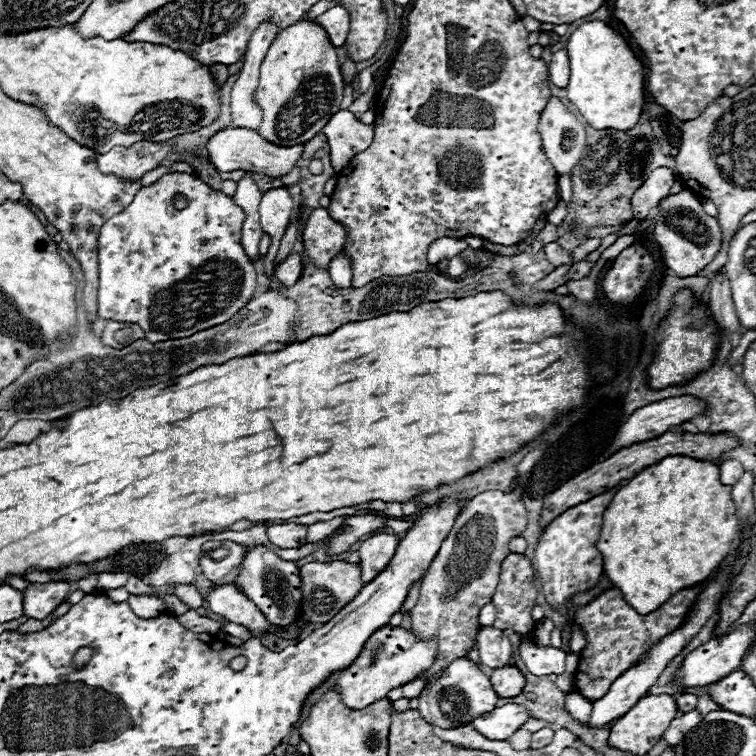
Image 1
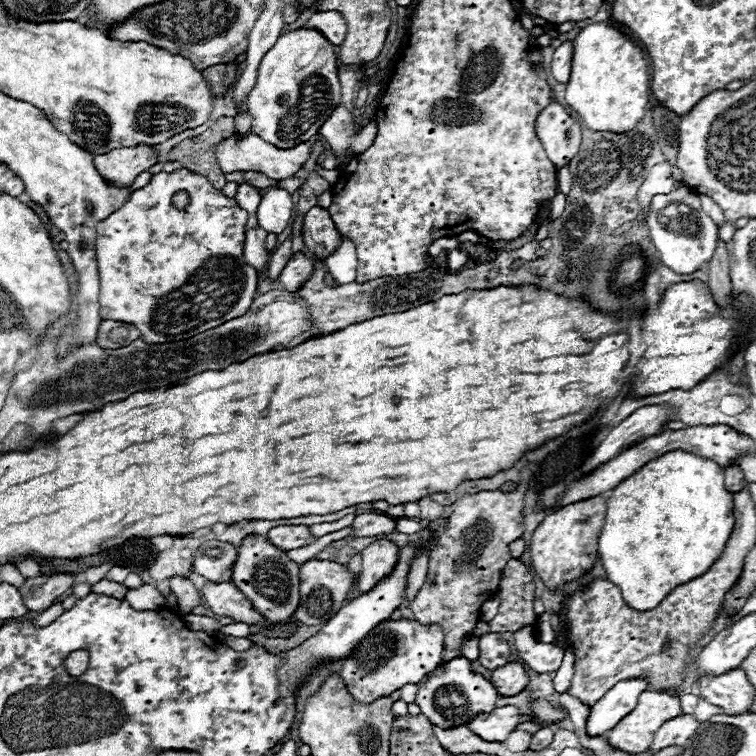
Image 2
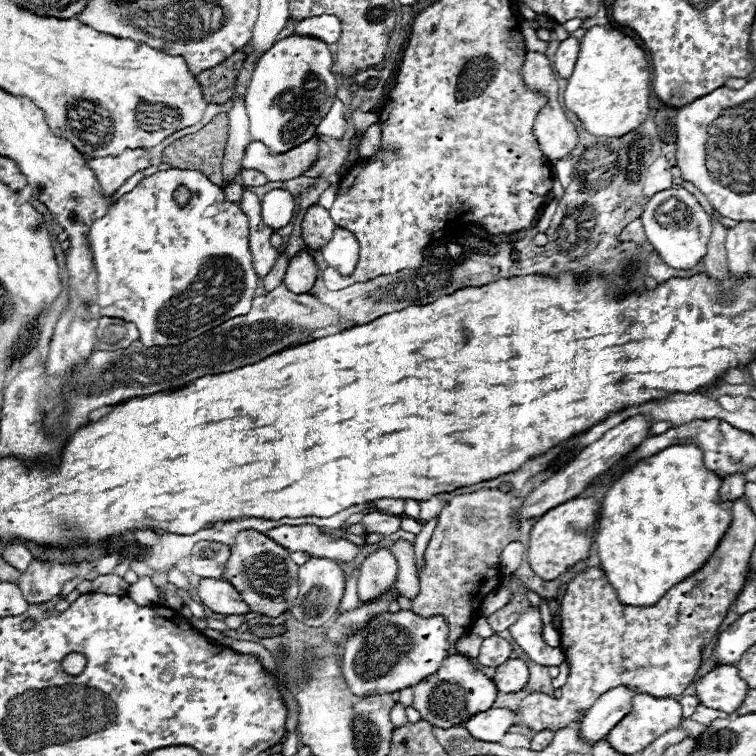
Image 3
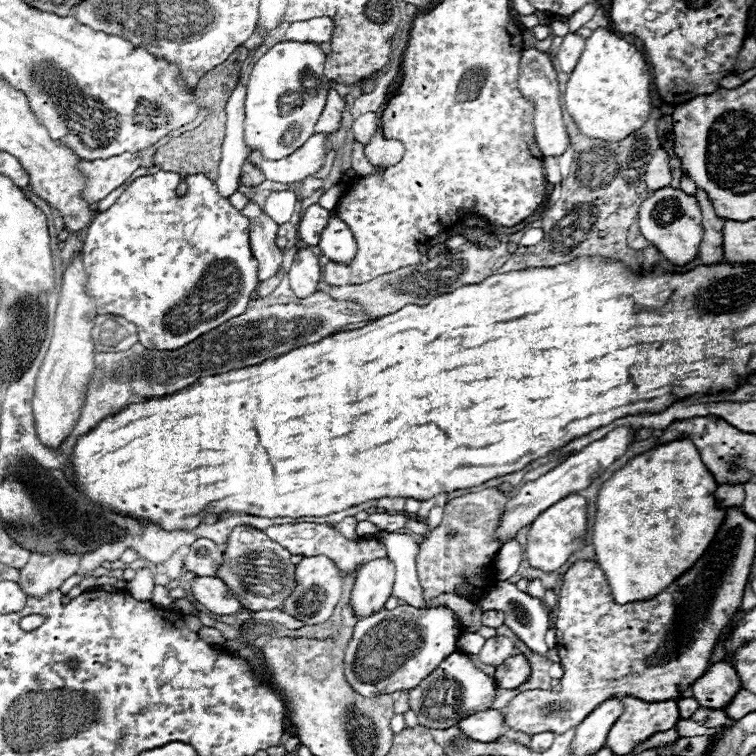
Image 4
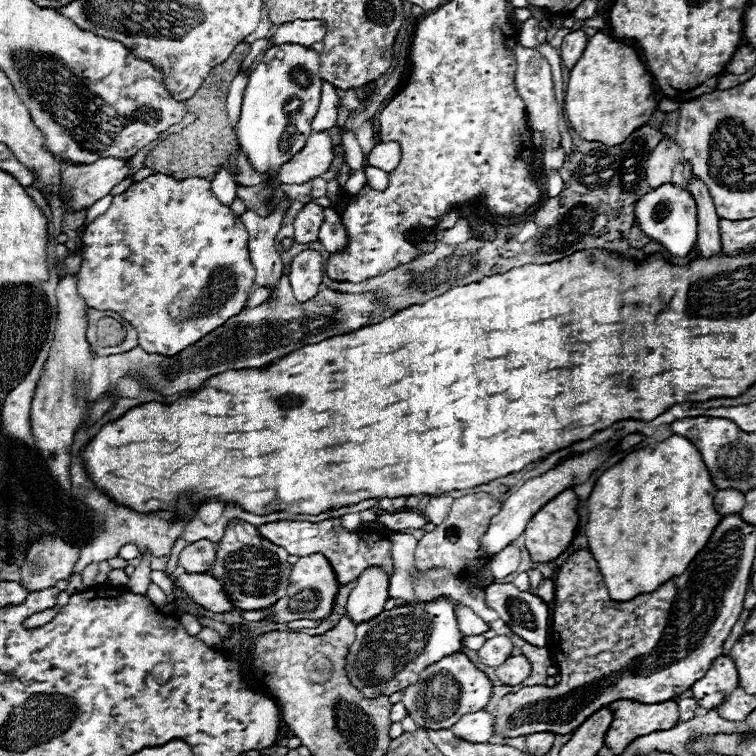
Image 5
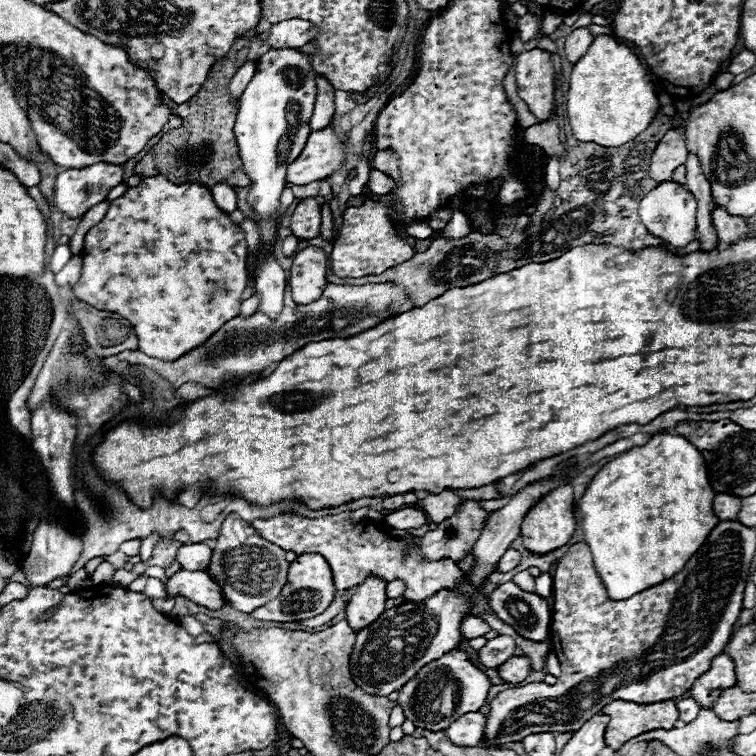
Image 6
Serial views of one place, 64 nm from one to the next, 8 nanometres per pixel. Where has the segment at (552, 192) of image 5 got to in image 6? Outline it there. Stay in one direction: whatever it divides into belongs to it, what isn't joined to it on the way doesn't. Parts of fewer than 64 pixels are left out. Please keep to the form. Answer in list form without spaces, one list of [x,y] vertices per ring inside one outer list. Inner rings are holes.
[[[557,157],[548,160],[545,173],[545,181],[548,183],[549,189],[551,191],[556,190],[560,183],[559,159]]]

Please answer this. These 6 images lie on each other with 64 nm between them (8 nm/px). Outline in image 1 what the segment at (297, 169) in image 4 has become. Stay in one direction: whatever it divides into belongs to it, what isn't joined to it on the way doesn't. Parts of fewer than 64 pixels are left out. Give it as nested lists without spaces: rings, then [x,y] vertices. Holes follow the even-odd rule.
[[[228,128],[212,134],[206,142],[206,152],[210,162],[216,166],[220,172],[232,172],[232,170],[252,170],[252,172],[262,172],[272,178],[280,178],[282,174],[288,174],[294,166],[296,160],[300,158],[302,146],[276,146],[264,138],[260,138],[258,132],[248,130],[248,128]]]

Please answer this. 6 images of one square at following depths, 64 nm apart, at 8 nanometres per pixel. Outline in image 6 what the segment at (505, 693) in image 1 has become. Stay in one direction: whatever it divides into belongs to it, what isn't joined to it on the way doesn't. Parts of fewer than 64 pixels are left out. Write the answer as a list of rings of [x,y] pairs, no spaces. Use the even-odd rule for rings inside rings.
[[[512,656],[512,658],[508,658],[508,662],[504,662],[504,666],[498,668],[498,676],[504,682],[518,684],[530,674],[530,668],[532,666],[530,666],[530,658],[528,656]]]

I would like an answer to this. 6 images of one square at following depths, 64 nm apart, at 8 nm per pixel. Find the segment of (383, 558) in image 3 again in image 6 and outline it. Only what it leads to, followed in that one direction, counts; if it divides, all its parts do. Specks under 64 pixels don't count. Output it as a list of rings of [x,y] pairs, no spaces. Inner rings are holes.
[[[368,576],[360,586],[356,586],[356,592],[350,596],[346,604],[346,620],[348,624],[358,632],[360,628],[372,624],[386,608],[384,602],[386,596],[386,582],[376,576]]]

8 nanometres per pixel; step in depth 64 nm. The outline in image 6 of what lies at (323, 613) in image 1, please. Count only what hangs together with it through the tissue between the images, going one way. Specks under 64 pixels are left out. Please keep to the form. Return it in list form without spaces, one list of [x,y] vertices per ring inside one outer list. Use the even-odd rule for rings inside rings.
[[[302,554],[294,562],[290,562],[288,582],[282,588],[280,596],[276,600],[256,608],[254,612],[250,612],[250,616],[254,620],[298,622],[298,620],[306,620],[306,618],[314,618],[314,616],[322,614],[332,604],[334,598],[336,598],[336,586],[334,586],[334,580],[332,580],[332,570],[330,570],[328,562],[324,560],[324,556],[320,556],[320,554]]]

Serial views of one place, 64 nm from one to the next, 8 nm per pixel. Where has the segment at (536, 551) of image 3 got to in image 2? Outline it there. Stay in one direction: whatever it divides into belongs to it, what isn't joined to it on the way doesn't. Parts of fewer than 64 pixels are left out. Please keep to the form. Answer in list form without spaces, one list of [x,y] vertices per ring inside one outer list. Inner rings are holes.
[[[594,496],[588,500],[580,500],[576,504],[568,504],[548,514],[540,522],[530,542],[530,564],[548,590],[558,592],[564,588],[566,582],[578,580],[592,572],[594,564],[600,560],[596,544],[600,538],[600,530],[604,526],[604,512],[606,498]]]

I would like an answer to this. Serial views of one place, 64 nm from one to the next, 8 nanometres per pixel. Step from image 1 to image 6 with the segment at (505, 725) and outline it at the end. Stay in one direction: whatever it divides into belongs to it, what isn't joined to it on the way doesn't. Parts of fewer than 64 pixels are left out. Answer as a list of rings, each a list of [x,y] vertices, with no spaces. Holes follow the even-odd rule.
[[[468,712],[446,730],[446,736],[456,746],[476,746],[484,738],[484,728],[486,716],[482,712]]]

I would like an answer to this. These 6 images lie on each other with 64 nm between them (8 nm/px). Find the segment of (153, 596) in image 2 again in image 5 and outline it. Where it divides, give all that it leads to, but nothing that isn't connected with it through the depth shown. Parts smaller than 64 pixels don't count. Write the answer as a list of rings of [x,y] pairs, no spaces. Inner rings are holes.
[[[146,554],[146,556],[142,556],[144,560],[142,560],[142,564],[136,568],[136,572],[134,572],[134,576],[130,578],[130,582],[128,582],[128,590],[132,592],[132,594],[140,594],[140,596],[144,596],[146,592],[148,592],[148,586],[150,586],[150,556]]]

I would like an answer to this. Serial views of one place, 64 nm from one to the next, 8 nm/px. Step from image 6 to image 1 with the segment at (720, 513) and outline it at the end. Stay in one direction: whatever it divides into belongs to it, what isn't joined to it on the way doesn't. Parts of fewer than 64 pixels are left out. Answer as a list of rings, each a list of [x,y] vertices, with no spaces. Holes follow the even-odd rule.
[[[726,458],[726,460],[722,460],[720,464],[718,464],[718,468],[720,468],[720,480],[724,482],[724,484],[734,484],[740,476],[742,476],[742,472],[744,472],[744,468],[740,466],[740,462],[736,462],[734,458]]]

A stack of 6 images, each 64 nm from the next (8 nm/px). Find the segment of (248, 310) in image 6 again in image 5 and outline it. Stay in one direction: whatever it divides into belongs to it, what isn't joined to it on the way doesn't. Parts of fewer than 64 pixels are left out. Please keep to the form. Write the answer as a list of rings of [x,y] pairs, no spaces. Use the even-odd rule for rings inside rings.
[[[256,286],[256,290],[252,292],[252,296],[248,298],[248,306],[258,306],[260,302],[264,302],[270,296],[270,288],[266,286]]]

